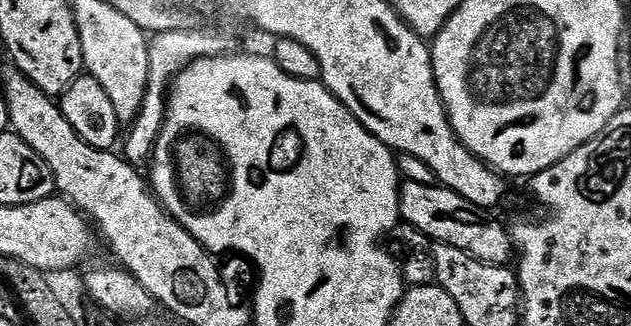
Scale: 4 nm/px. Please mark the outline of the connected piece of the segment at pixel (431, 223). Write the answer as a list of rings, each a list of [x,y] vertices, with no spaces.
[[[403,181],[399,209],[402,220],[407,221],[410,228],[421,231],[440,245],[457,247],[487,265],[507,265],[511,253],[513,257],[513,242],[508,226],[494,221],[488,210],[469,203],[469,199],[457,195],[452,189]]]

